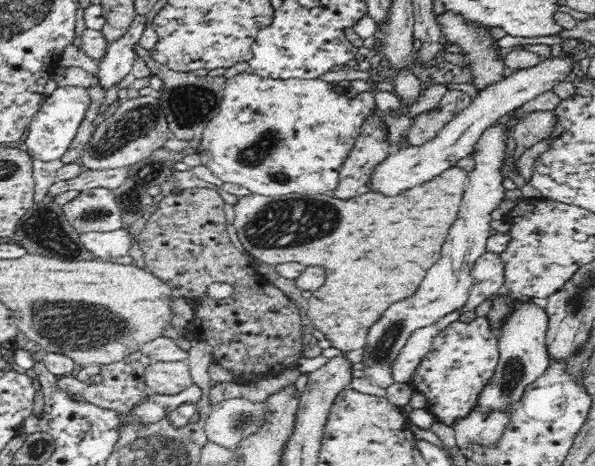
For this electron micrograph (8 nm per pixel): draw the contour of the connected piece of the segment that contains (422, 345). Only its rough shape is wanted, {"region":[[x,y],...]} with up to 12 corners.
{"region":[[460,310],[437,323],[411,333],[391,376],[408,383],[412,373],[432,346],[432,339],[450,323],[459,320]]}

